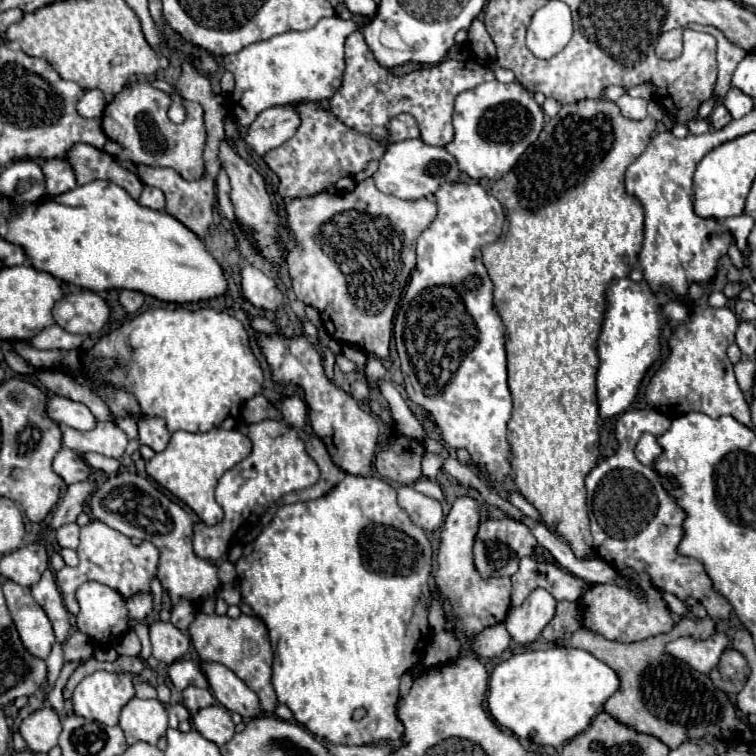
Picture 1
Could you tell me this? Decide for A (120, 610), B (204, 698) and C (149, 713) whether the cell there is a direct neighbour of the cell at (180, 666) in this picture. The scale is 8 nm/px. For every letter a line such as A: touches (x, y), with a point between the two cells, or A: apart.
A: apart
B: touches (194, 686)
C: apart

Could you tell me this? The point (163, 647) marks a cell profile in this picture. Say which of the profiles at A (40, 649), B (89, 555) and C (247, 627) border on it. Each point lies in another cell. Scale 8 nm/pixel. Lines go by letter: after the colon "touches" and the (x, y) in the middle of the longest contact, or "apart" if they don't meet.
A: apart
B: apart
C: touches (190, 640)

